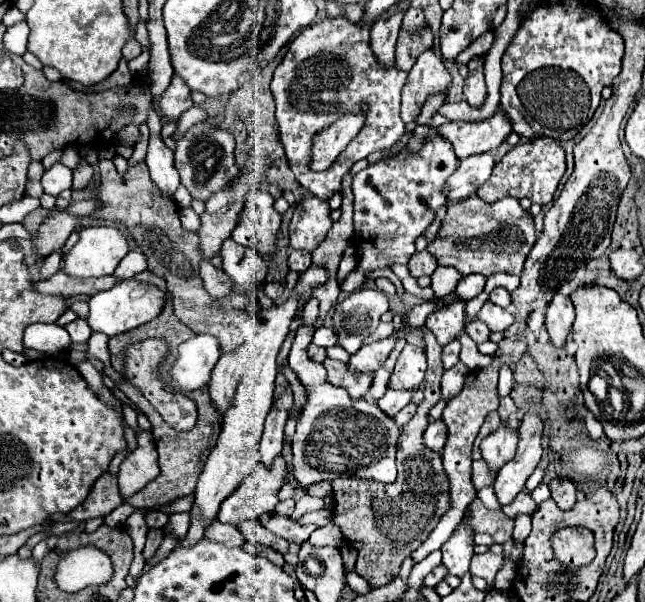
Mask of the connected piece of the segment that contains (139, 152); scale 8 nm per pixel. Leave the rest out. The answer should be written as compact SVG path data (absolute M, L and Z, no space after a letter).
M144 122L144 124L140 124L139 129L142 136L140 140L133 147L134 152L131 158L128 160L129 166L133 166L138 162L144 161L147 153L150 133L149 133L149 128L146 122Z

